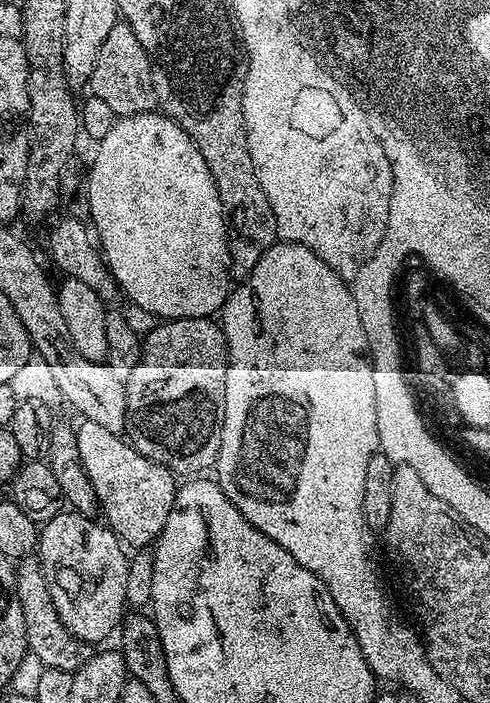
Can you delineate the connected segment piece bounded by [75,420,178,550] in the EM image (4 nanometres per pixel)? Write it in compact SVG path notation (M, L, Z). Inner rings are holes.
M84 420L81 425L75 429L78 454L88 475L90 486L94 486L96 502L102 516L104 512L105 518L103 517L103 519L106 521L107 527L112 529L117 540L125 545L133 544L131 546L133 549L139 550L149 547L156 537L160 535L161 530L164 529L166 522L170 518L170 510L176 501L177 477L169 468L154 464L142 454L138 454L138 450L132 447L131 443L125 442L117 433L98 426L98 422Z

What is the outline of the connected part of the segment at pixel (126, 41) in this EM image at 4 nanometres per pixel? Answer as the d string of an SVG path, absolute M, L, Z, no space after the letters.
M117 22L98 52L94 70L88 83L91 95L105 99L110 110L121 116L155 111L157 95L153 93L151 60L137 35L126 22Z

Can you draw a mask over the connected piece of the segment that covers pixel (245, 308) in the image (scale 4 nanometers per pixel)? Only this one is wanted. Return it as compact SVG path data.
M277 242L272 245L270 250L266 250L266 254L262 254L262 258L258 258L258 266L254 266L254 270L250 274L250 278L247 282L241 283L240 288L231 293L228 299L224 301L222 309L222 327L224 329L224 337L228 343L228 369L226 370L226 406L224 407L224 421L222 422L222 442L220 443L220 449L218 450L218 458L214 465L214 479L220 488L226 494L226 498L230 498L230 502L234 502L234 506L238 506L238 510L246 517L250 523L253 524L258 530L262 530L262 534L266 534L266 538L270 538L274 542L278 542L278 546L282 546L292 557L295 558L300 565L306 570L310 570L313 574L320 579L321 584L325 584L330 590L330 594L334 598L334 602L338 606L338 610L342 614L342 618L346 618L346 622L352 627L352 633L354 638L358 642L358 646L362 650L362 654L366 658L366 662L370 666L373 676L377 681L384 682L389 680L389 684L392 686L400 686L400 668L416 668L416 666L422 666L428 661L427 656L422 654L422 640L419 635L416 636L412 633L412 628L408 624L404 624L404 620L400 616L396 616L396 612L392 608L388 608L392 600L388 597L388 592L384 589L384 580L380 577L380 572L376 569L376 560L372 557L372 544L368 541L368 535L370 535L370 529L366 518L362 514L362 485L366 482L366 466L370 463L370 458L377 455L380 439L378 438L378 414L376 413L376 399L374 398L374 374L372 373L371 359L366 355L368 352L368 339L364 333L364 327L362 326L362 318L360 317L360 311L358 306L354 302L352 297L352 289L346 283L345 277L339 276L330 265L326 262L322 262L322 258L318 258L318 254L314 254L307 248L306 245L299 242Z

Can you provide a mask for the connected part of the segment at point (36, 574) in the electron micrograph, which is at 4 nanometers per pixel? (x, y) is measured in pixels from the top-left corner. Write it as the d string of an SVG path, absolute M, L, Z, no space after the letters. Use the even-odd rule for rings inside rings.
M35 555L26 556L15 565L15 569L18 602L22 602L22 618L26 622L29 653L37 656L45 668L76 672L83 667L85 660L88 659L90 649L79 640L81 637L77 633L66 630L66 626L54 606L54 598L50 594L48 579L44 577L39 559Z

